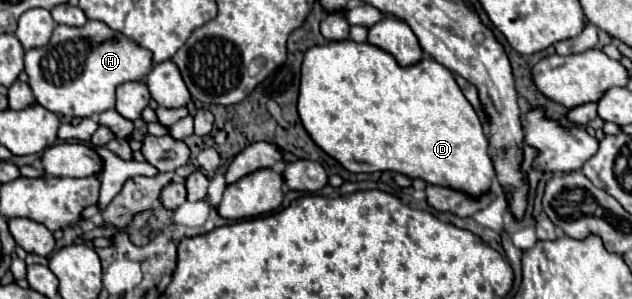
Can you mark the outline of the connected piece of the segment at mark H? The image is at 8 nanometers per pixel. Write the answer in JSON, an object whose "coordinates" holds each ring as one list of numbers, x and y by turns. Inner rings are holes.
{"coordinates":[[87,20,79,28,59,24,47,46,25,52,25,72,37,104,67,118,85,118,113,108,115,88,127,80,143,80,151,66,149,50,97,20]]}

